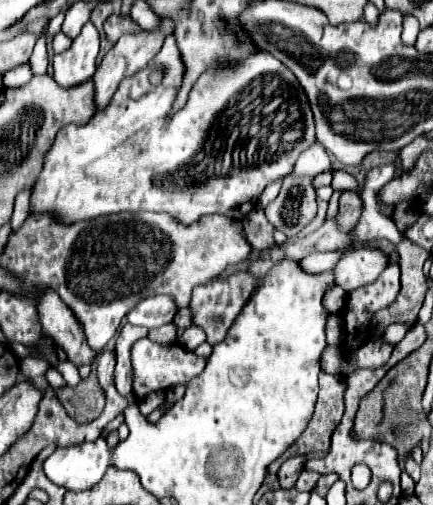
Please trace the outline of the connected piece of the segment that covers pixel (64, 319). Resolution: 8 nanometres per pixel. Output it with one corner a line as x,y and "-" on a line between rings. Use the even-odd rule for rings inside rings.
53,290
39,296
37,308
39,308
45,334
49,334
55,340
55,344
65,350
67,360
77,368
85,364
87,366
93,364
93,360
97,358
97,352
89,348
81,326
75,324
75,316

